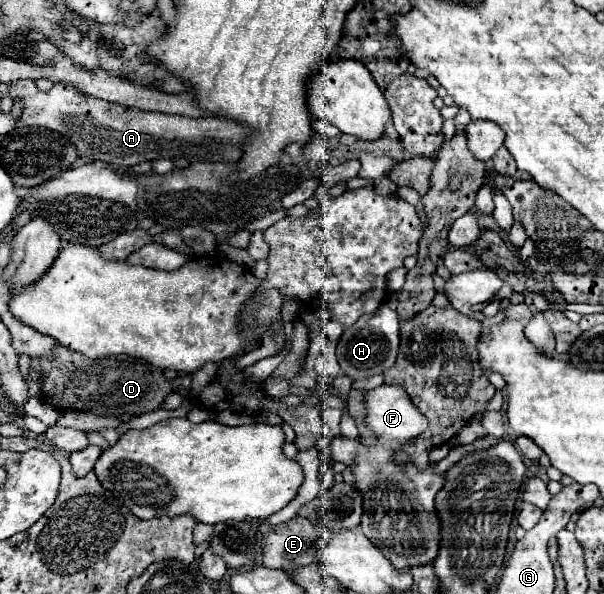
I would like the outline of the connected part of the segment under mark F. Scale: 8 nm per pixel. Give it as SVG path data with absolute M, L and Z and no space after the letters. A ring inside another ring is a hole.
M383 384L365 392L365 424L377 438L373 446L365 446L359 438L335 436L331 442L333 462L343 462L355 476L355 488L363 498L361 530L381 550L395 568L423 566L437 558L441 544L441 522L437 518L435 494L443 488L445 476L435 474L433 466L419 470L411 462L399 468L391 462L395 452L401 452L405 444L411 444L429 426L427 418L409 400L403 386Z

